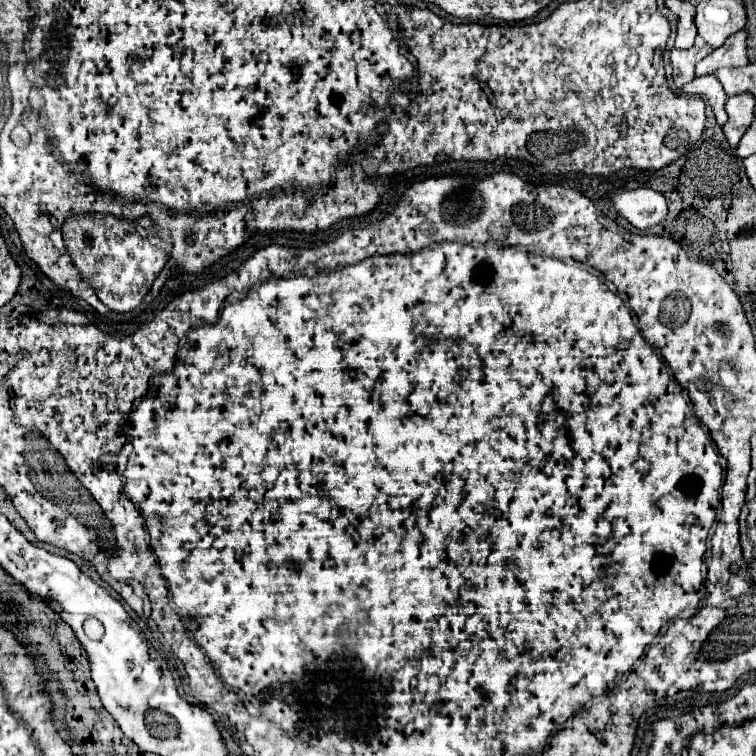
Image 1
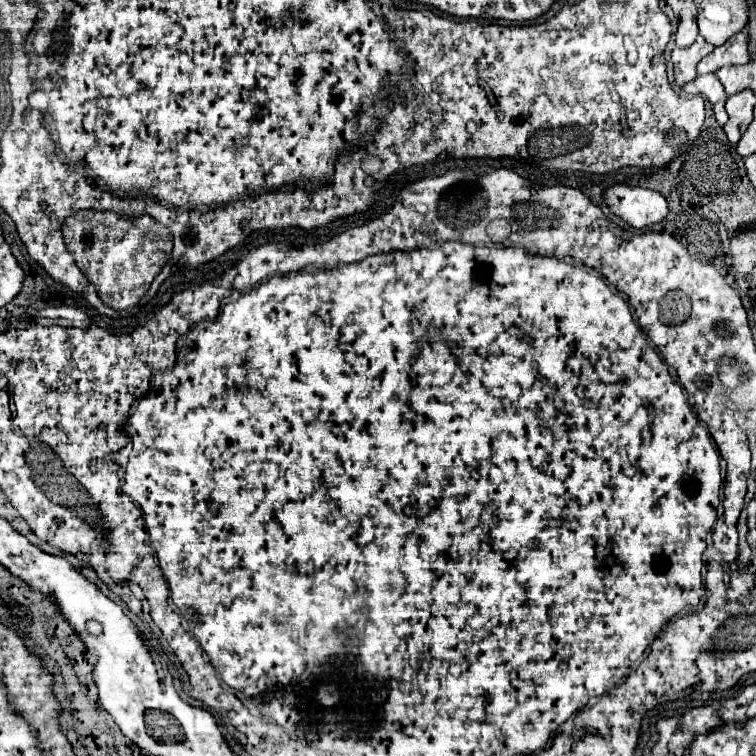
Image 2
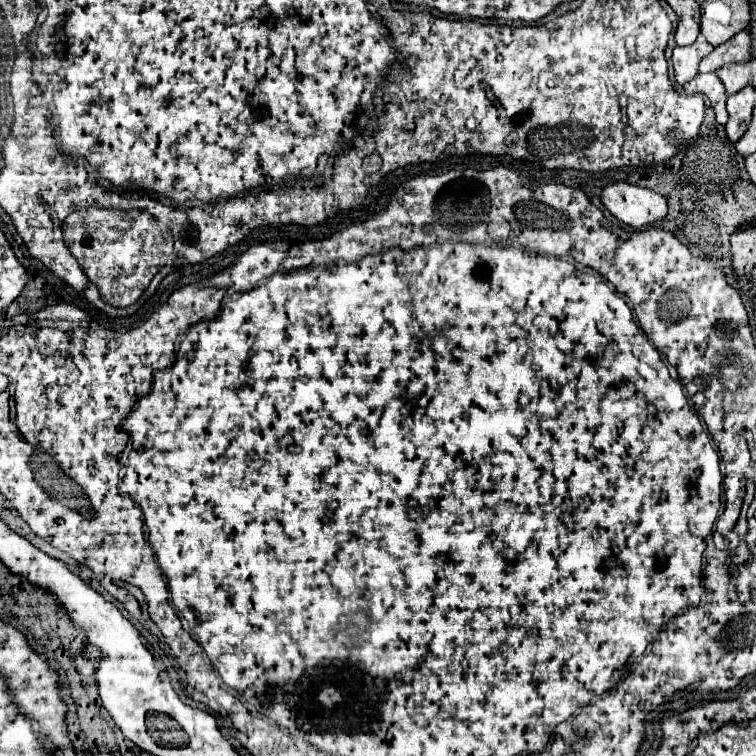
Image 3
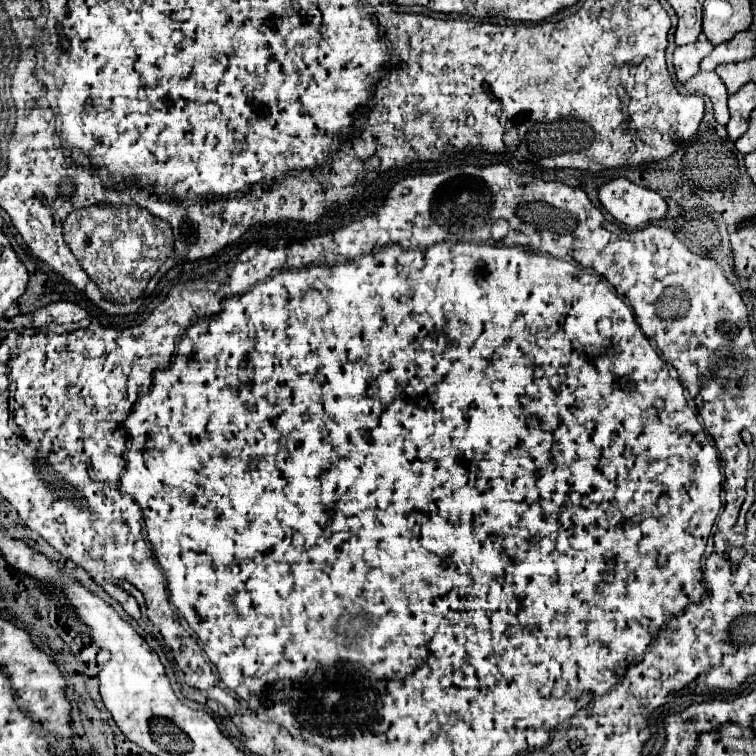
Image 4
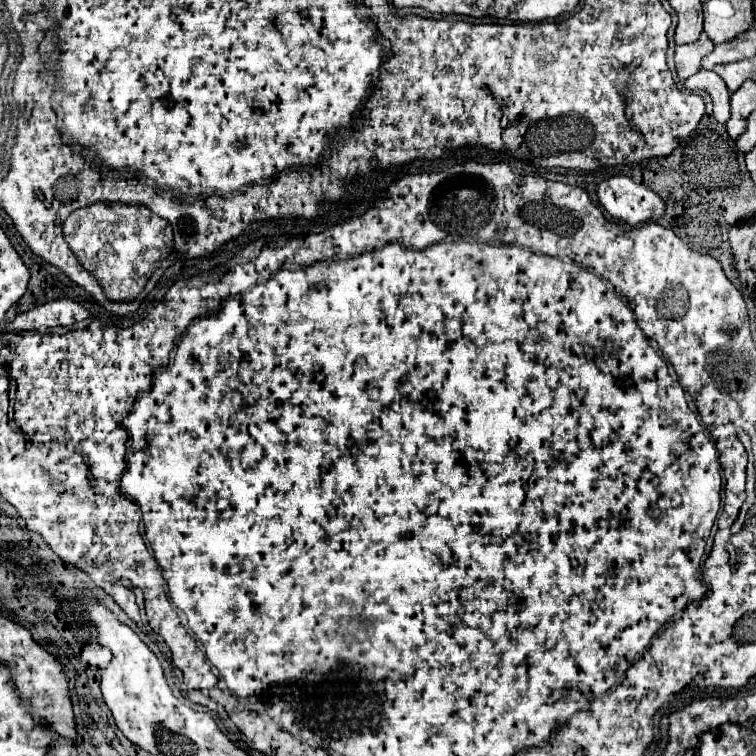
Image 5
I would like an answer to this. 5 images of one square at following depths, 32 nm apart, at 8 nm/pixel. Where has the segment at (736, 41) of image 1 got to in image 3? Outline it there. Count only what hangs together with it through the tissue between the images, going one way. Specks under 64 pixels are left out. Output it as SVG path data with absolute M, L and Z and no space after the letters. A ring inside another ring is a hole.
M742 30L728 42L716 46L706 58L702 58L698 72L716 72L724 64L744 64L750 60L750 32Z

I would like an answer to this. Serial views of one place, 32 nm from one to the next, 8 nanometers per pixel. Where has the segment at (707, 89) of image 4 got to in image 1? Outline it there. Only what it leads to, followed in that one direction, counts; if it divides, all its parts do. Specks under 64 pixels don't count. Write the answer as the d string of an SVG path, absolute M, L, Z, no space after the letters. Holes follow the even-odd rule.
M708 74L708 76L700 76L700 78L694 78L692 82L688 82L684 88L682 88L684 94L694 94L694 96L702 96L714 110L714 116L718 120L720 126L726 124L726 110L724 110L724 102L726 102L726 94L724 94L724 88L722 84L718 82L718 78L714 74Z

